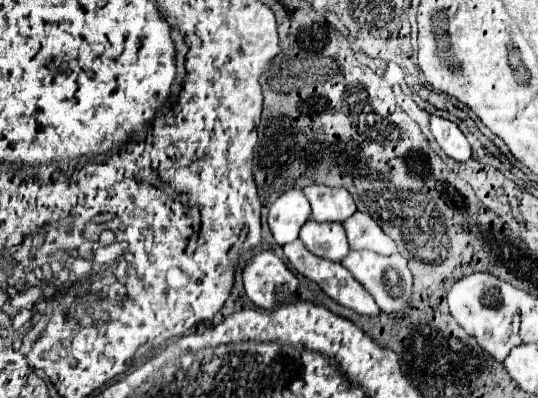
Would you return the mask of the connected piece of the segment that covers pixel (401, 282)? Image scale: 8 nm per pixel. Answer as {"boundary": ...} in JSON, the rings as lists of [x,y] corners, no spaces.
{"boundary":[[[352,250],[342,264],[350,270],[350,274],[368,290],[368,294],[376,300],[378,308],[386,314],[400,312],[408,304],[408,294],[412,290],[412,272],[408,268],[408,262],[400,254],[392,256],[380,256],[370,250]]]}

